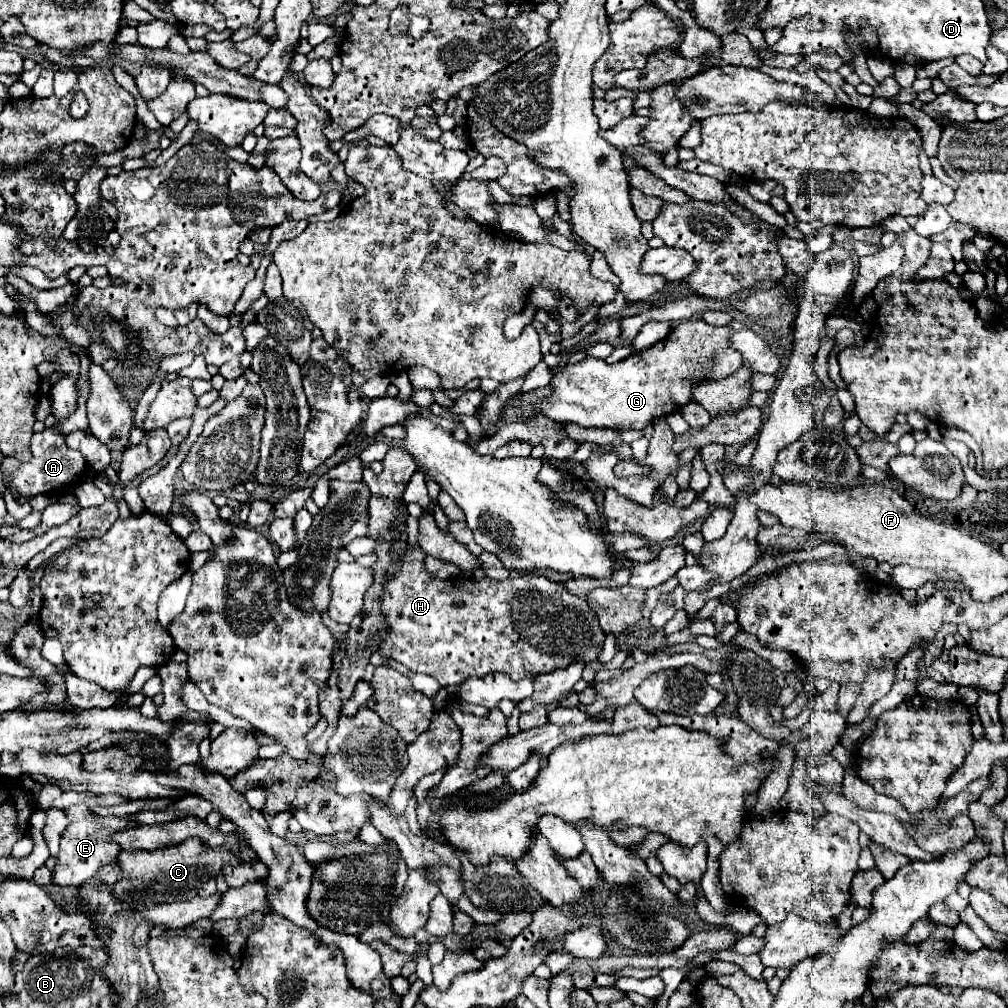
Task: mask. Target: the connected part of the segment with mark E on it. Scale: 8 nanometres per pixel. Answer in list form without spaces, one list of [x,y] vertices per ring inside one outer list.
[[[86,818],[80,822],[70,824],[60,838],[60,852],[56,856],[56,868],[52,872],[54,886],[78,886],[90,880],[102,864],[110,864],[118,858],[120,846],[110,840],[110,828],[102,828],[96,818]]]

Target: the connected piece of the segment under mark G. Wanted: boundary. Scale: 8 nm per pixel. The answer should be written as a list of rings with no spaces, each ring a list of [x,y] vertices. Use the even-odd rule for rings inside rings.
[[[686,320],[676,324],[670,334],[654,344],[648,350],[634,352],[626,360],[620,360],[616,364],[606,364],[600,358],[586,356],[582,362],[566,366],[558,370],[550,382],[552,394],[538,400],[534,408],[542,412],[546,418],[558,422],[558,424],[578,424],[582,428],[624,428],[624,430],[644,430],[646,424],[668,416],[670,412],[676,412],[680,406],[688,404],[692,400],[692,388],[698,382],[704,380],[722,380],[734,374],[740,368],[740,356],[738,352],[730,352],[726,346],[726,340],[730,338],[728,326],[710,326],[702,320]]]

